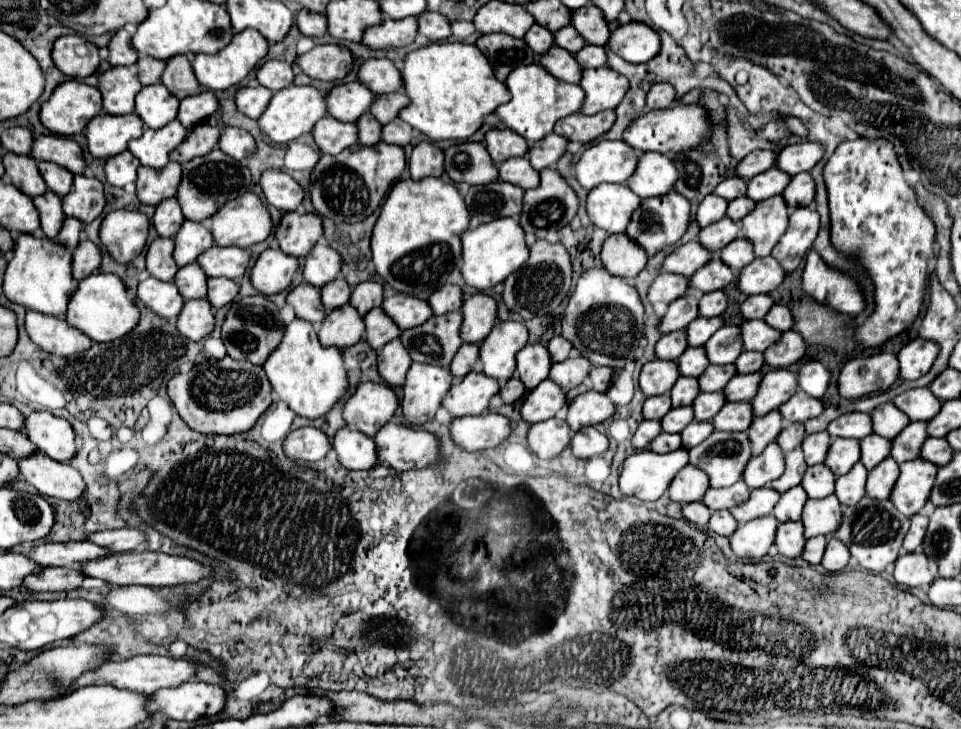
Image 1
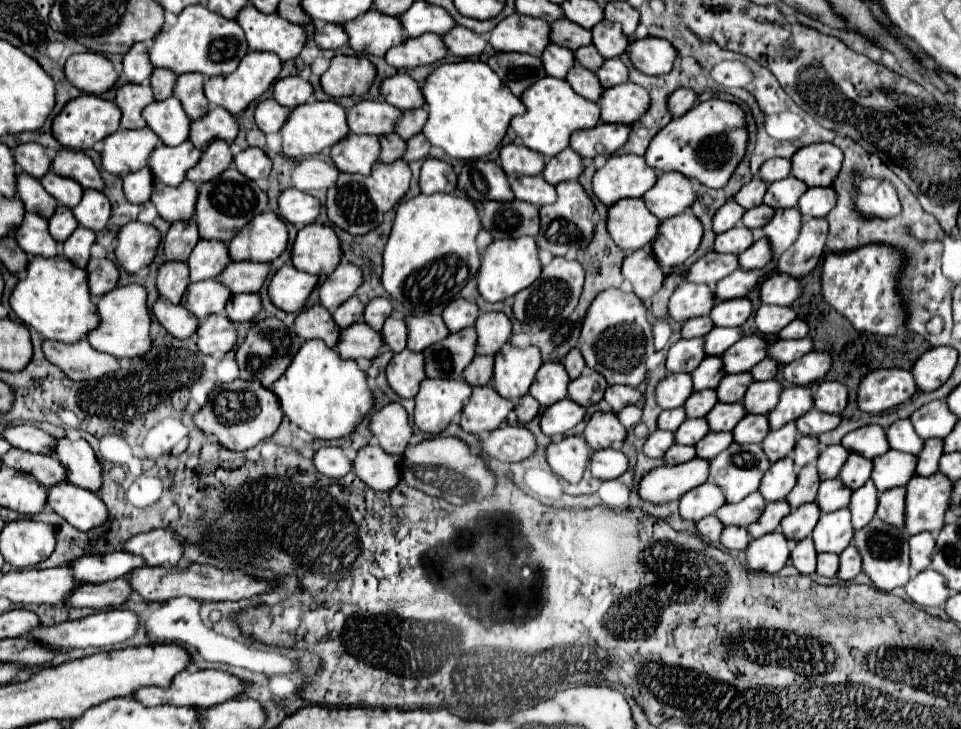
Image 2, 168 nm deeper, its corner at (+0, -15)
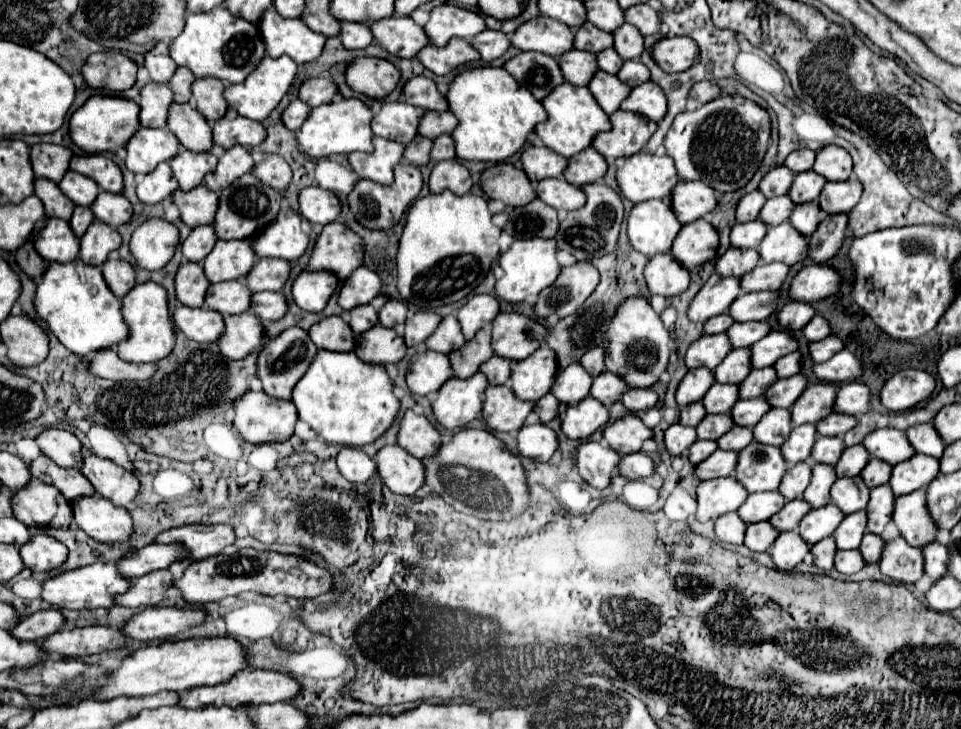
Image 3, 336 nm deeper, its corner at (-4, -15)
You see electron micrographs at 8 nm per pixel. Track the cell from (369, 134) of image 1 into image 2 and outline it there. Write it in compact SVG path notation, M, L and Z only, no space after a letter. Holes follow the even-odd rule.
M387 134L387 136L379 136L379 144L381 144L381 162L395 162L403 156L405 152L405 140L401 140L397 134Z

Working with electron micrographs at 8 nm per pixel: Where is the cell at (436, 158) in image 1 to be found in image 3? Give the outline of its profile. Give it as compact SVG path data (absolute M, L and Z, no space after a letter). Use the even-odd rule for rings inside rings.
M441 160L433 166L431 178L429 178L431 192L439 194L443 190L451 190L453 194L467 194L473 186L473 178L469 170L457 162L457 160Z

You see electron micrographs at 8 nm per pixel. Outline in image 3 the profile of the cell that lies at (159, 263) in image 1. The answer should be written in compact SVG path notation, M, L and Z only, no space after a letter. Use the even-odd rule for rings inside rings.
M185 262L175 278L175 290L177 290L177 300L185 306L195 306L201 308L205 304L205 294L211 282L207 280L203 266L197 262Z

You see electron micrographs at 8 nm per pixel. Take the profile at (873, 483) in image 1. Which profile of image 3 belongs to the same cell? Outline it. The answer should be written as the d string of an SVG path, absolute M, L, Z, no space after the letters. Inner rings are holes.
M925 490L899 496L895 500L893 522L897 524L907 544L915 548L923 548L923 544L931 544L931 540L937 540L935 522L931 520L931 514L927 512Z

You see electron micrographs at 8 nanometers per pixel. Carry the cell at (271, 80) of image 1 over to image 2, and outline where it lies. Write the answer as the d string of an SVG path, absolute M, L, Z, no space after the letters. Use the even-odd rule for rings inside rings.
M287 76L279 78L273 86L273 98L285 106L285 108L295 108L297 104L305 104L313 98L313 88L309 82L301 80L299 76Z

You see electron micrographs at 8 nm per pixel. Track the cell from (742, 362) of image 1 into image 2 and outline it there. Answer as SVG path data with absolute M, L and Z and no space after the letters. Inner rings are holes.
M765 358L765 360L761 360L759 364L755 364L755 368L751 368L749 372L751 372L753 380L771 380L771 378L775 378L777 370L779 370L777 362Z

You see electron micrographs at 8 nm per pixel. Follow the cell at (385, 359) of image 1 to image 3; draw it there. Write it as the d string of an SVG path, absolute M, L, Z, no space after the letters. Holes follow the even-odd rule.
M427 350L419 352L407 372L407 386L413 394L429 396L435 394L447 380L455 374L451 372L451 360L445 354Z

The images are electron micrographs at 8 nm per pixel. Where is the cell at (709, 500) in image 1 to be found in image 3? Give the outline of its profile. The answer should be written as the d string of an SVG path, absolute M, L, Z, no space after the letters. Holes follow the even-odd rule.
M755 492L755 494L749 494L745 504L737 512L743 520L747 520L747 524L753 524L753 522L769 520L785 504L787 500L781 492Z

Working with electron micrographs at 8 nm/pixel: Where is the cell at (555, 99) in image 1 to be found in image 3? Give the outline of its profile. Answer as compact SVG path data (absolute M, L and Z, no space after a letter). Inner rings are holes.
M561 84L561 88L555 88L545 100L543 106L549 114L549 120L545 124L539 124L535 128L535 134L543 140L543 144L555 152L559 152L565 158L571 158L579 154L581 150L589 148L593 142L593 136L599 132L611 130L611 120L609 116L595 104L595 98L591 96L589 88L579 88L571 84Z

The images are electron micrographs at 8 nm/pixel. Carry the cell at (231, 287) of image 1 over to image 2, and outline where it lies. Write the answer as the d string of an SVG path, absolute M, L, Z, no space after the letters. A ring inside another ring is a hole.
M233 294L231 304L227 304L225 314L233 324L253 320L261 310L259 294Z

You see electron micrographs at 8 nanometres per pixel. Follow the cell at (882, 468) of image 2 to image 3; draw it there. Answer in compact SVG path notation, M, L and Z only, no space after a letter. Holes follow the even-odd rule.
M915 454L913 458L893 466L889 486L893 488L895 496L905 496L919 488L925 488L937 474L939 474L939 460L935 460L933 456Z

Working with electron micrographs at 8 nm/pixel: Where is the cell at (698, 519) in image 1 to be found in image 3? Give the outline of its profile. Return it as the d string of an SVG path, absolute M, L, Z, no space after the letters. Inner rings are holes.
M729 512L715 520L715 534L721 542L727 542L727 544L737 544L737 546L743 544L745 528L747 528L747 522L741 520L737 512Z

